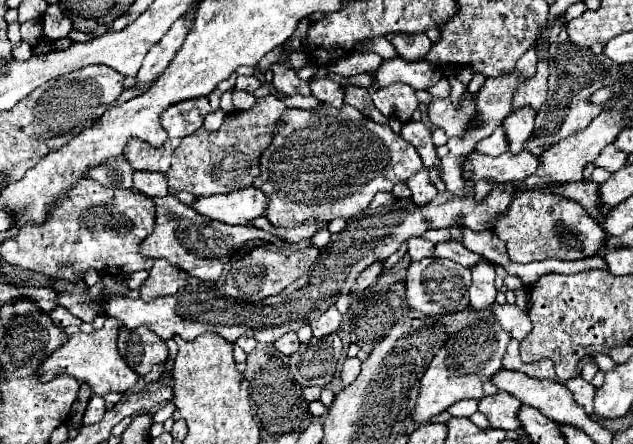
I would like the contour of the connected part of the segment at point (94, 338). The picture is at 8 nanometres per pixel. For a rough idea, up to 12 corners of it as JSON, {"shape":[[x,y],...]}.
{"shape":[[121,322],[73,334],[45,362],[45,382],[69,374],[99,396],[139,376],[117,352]]}

